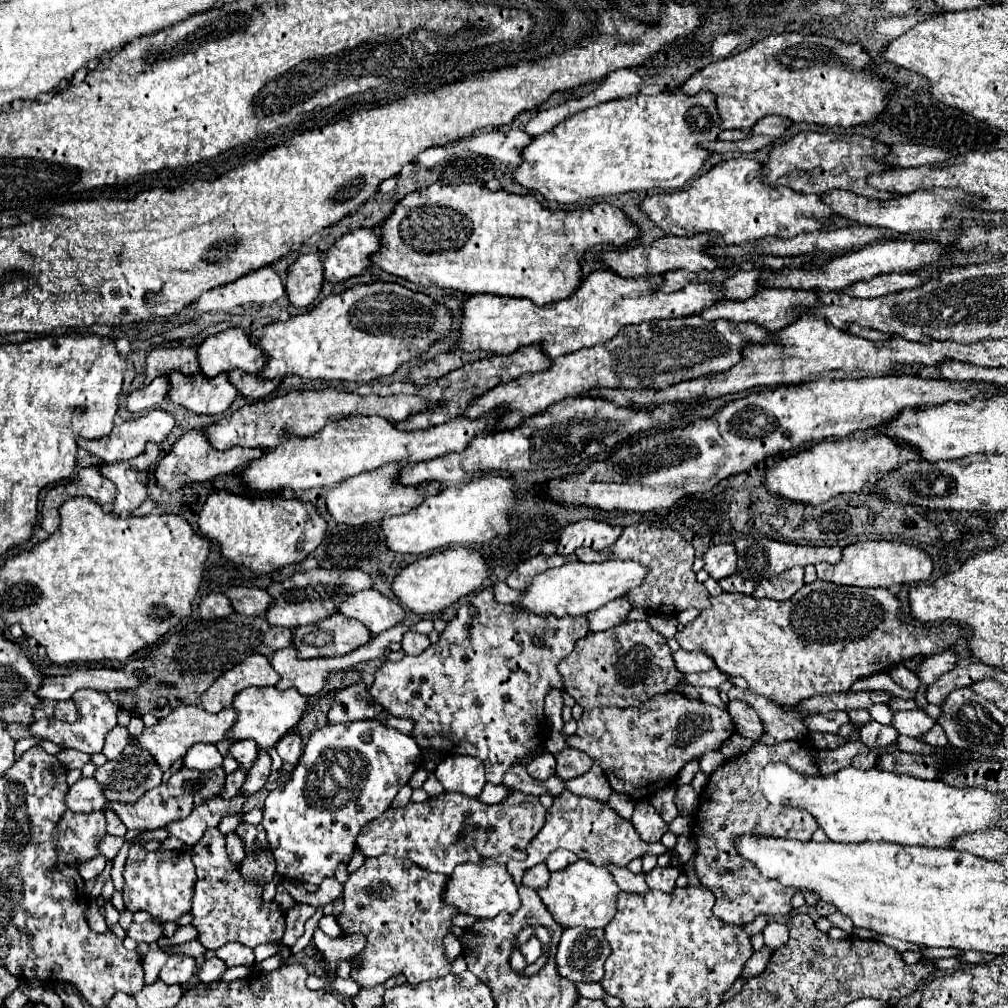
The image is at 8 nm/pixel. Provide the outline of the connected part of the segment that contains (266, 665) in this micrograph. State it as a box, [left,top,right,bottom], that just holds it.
[200,655,278,713]

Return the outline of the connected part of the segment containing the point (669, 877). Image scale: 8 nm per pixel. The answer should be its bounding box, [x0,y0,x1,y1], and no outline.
[646,865,680,893]

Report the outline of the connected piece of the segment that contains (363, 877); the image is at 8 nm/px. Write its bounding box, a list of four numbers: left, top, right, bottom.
[338,855,458,987]

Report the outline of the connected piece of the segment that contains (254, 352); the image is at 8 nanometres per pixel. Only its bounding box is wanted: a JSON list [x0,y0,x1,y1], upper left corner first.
[198,329,264,377]

